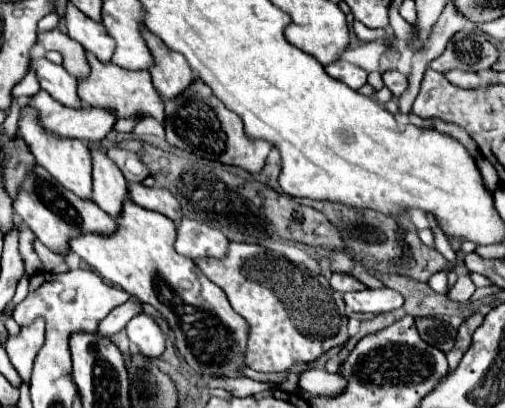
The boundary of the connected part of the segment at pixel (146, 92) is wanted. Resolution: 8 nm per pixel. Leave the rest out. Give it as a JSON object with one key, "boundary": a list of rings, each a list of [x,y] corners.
{"boundary":[[[87,54],[87,58],[91,64],[91,74],[85,80],[79,80],[79,98],[87,106],[111,108],[117,118],[155,118],[165,122],[165,106],[153,88],[149,72],[131,72],[115,64],[101,64],[93,54]]]}

